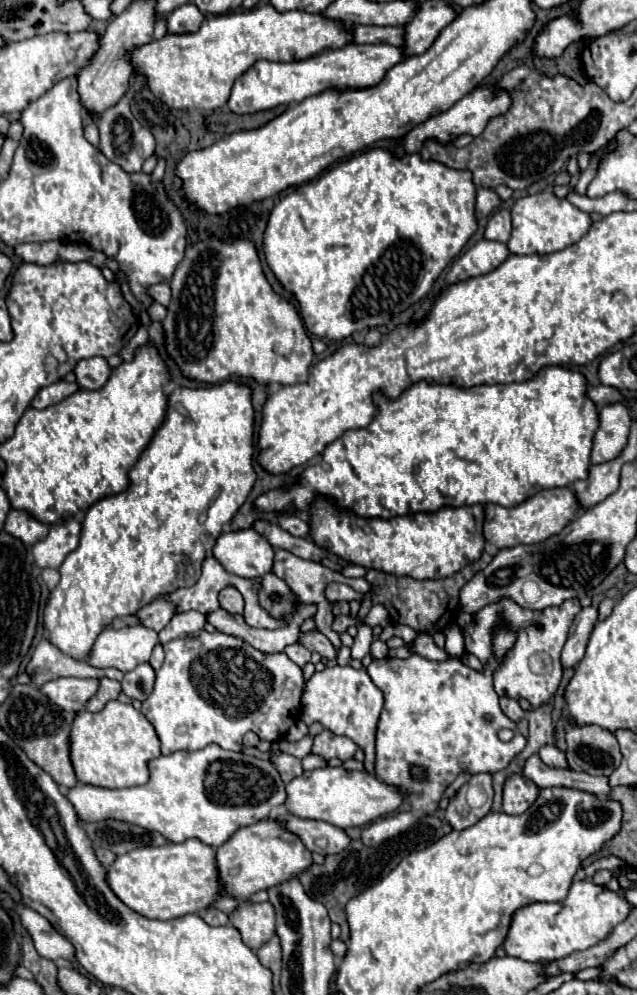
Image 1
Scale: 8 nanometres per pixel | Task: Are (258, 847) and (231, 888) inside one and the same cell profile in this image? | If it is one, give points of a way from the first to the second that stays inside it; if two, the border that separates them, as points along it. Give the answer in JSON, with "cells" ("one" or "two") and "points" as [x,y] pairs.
{"cells":"one","points":[[251,869]]}

